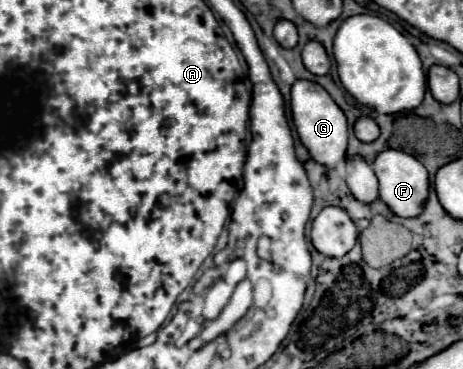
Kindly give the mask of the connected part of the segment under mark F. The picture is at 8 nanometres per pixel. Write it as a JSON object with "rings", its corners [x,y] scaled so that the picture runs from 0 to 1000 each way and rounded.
{"rings":[[[836,404],[814,420],[806,436],[806,463],[819,485],[819,539],[857,583],[857,588],[901,588],[914,572],[914,556],[927,534],[927,480],[922,458],[892,425],[870,409]]]}

